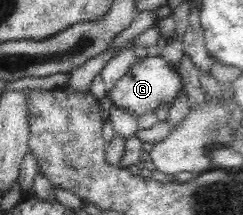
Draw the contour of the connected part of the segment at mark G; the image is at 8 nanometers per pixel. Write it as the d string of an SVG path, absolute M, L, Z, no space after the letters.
M147 55L132 63L128 73L115 84L111 92L111 100L114 103L113 106L140 117L149 112L156 112L163 102L170 106L183 89L185 86L181 74L164 59L164 56Z

